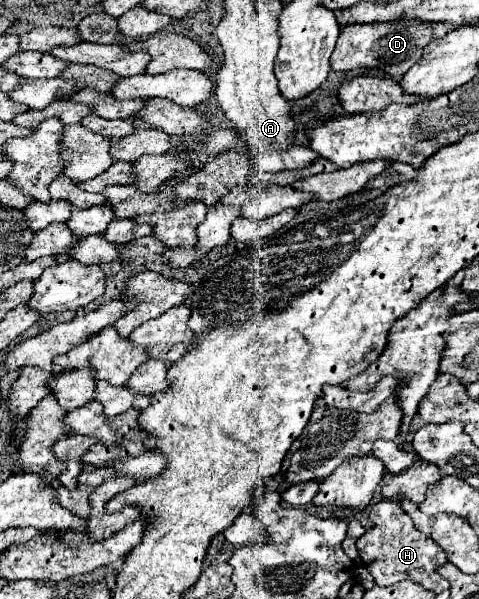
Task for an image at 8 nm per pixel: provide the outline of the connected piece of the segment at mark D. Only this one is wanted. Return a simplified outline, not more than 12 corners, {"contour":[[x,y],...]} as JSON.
{"contour":[[444,23],[342,25],[334,71],[400,79]]}

